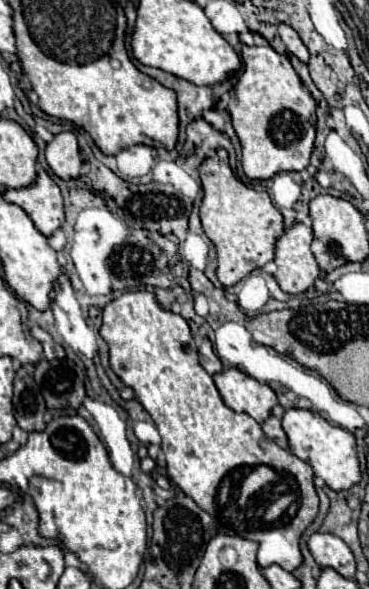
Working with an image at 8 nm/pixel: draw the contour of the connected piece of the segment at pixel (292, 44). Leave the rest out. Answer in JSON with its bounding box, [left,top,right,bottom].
[279,23,309,63]

